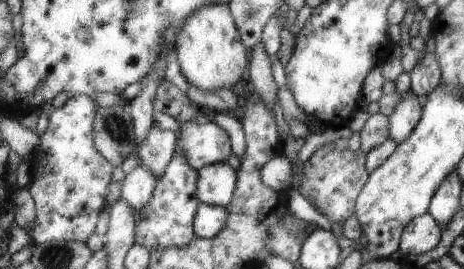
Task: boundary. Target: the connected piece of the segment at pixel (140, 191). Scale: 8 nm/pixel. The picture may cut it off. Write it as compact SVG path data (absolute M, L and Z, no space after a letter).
M139 164L129 175L125 176L122 197L130 202L133 209L141 213L141 209L147 209L147 205L151 203L157 183L158 178L155 174Z

